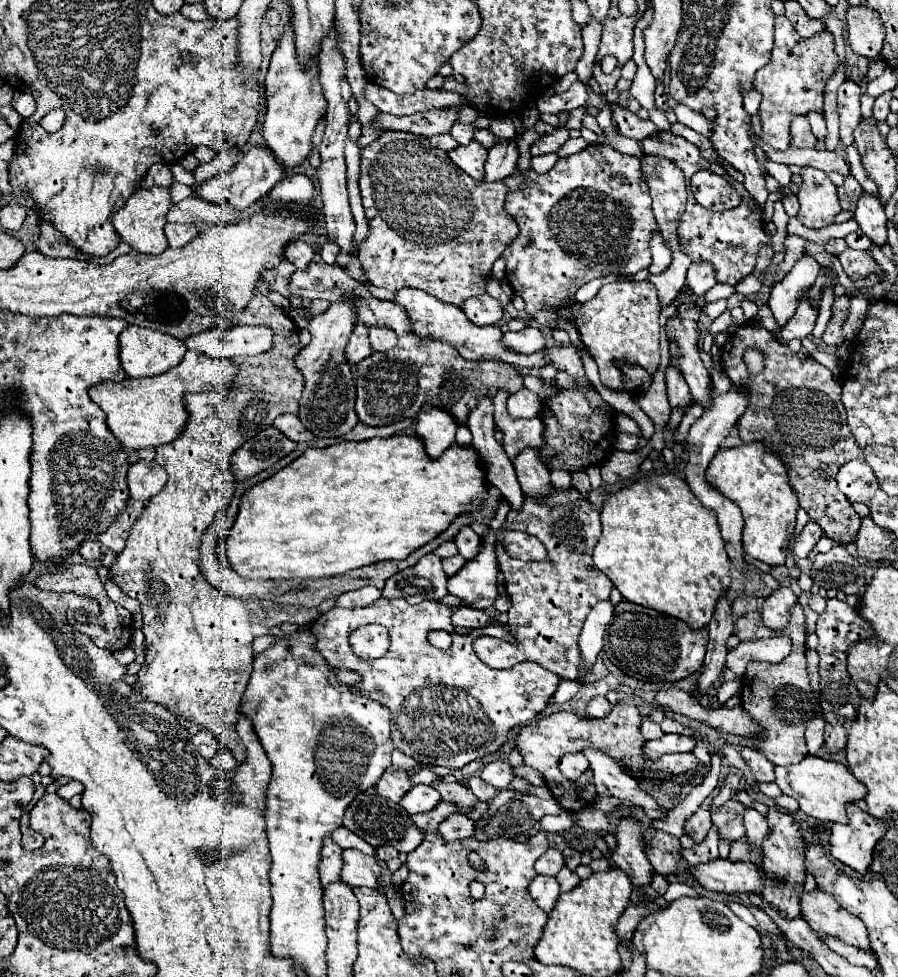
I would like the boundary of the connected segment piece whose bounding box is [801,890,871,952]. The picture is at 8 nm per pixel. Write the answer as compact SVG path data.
M821 890L801 896L803 918L821 934L831 934L863 952L871 952L869 932L865 924L851 912L841 908L837 900Z

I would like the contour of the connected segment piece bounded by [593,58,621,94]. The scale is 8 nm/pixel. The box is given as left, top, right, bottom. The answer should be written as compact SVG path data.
M597 58L597 66L593 66L593 78L597 80L597 84L601 88L601 94L607 94L615 88L617 80L621 78L621 66L617 66L611 74L603 74L601 72L601 58Z

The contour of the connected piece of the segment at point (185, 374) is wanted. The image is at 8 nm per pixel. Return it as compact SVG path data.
M187 350L185 358L171 370L161 376L123 380L123 382L99 382L89 388L89 398L101 406L107 416L107 426L115 434L115 438L127 450L141 448L157 448L161 444L173 442L185 422L187 412L183 406L183 394L187 392L211 392L211 390L229 390L237 368L227 358L209 358L205 354L197 354L195 350Z

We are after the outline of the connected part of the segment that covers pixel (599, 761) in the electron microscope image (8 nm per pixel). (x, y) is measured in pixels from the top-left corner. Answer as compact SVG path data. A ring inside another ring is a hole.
M585 748L583 754L591 764L597 796L615 796L621 800L629 800L633 806L641 806L653 820L665 816L667 810L639 788L637 780L631 774L627 774L621 762L617 762L599 748Z

